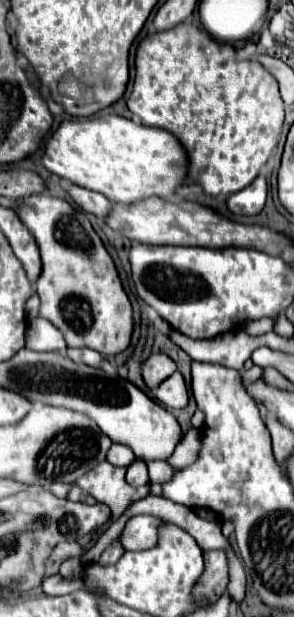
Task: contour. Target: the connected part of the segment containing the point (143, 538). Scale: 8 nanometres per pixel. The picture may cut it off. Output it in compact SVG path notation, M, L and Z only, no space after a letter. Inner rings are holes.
M134 515L132 519L128 519L126 529L122 533L124 549L142 551L156 547L160 525L164 525L164 521L154 515Z

